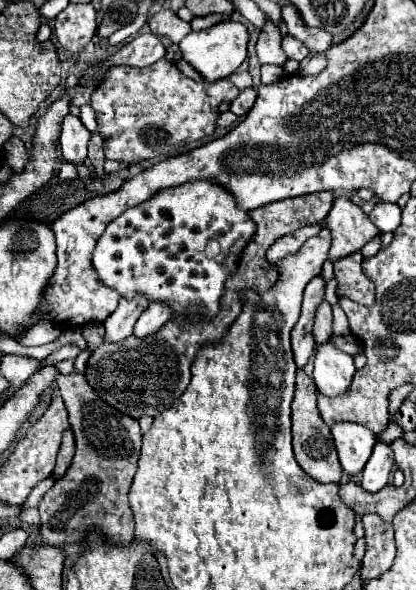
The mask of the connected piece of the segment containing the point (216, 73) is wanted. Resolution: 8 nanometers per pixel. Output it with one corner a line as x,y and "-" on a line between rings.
220,22
208,30
200,30
200,32
192,32
188,34
188,38
184,38
180,42
180,50
182,50
182,58
206,80
206,82
216,82
222,80
226,76
230,76
232,72
236,72
236,68
244,62
246,58
246,46
248,46
248,30
244,24
240,22

